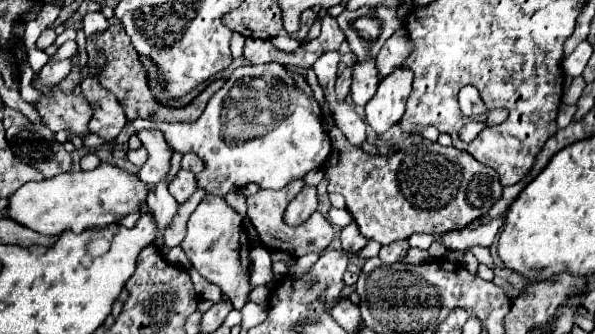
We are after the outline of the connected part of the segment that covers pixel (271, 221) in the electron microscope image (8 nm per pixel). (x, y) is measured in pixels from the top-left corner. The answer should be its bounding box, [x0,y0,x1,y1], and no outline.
[246,179,334,257]

